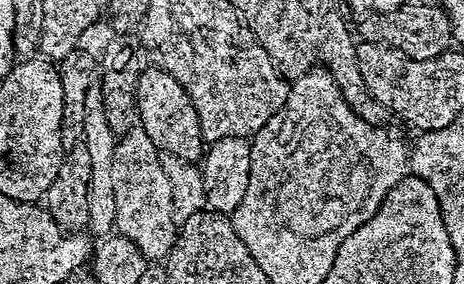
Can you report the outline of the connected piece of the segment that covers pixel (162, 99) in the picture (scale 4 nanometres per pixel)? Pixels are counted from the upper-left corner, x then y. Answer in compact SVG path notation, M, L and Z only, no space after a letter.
M143 71L138 86L138 121L144 133L152 137L152 145L156 145L159 152L175 155L191 164L197 164L203 158L204 140L196 109L186 95L186 90L167 71Z

